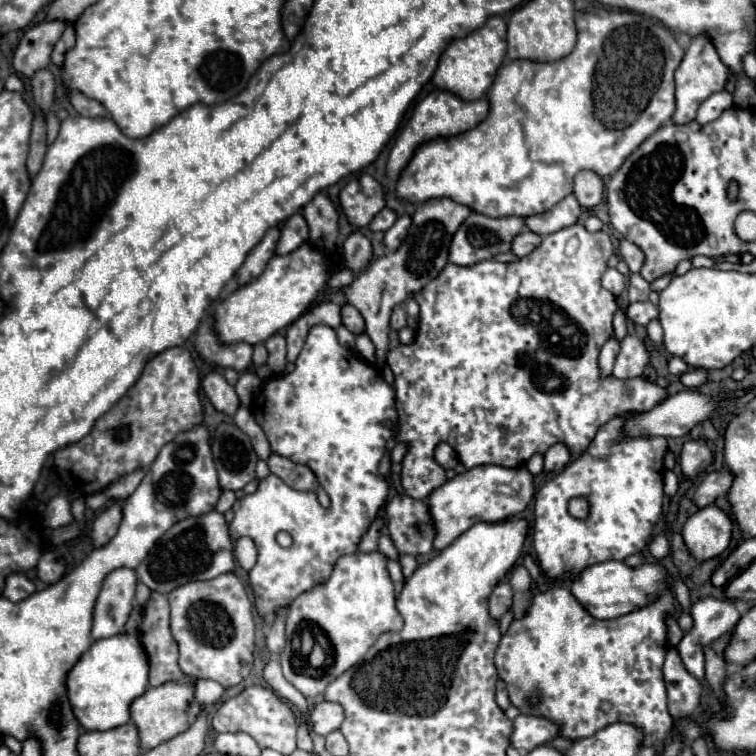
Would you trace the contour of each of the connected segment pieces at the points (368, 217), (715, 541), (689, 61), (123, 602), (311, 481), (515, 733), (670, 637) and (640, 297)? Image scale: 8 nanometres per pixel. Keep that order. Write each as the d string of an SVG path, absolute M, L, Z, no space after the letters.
M367 173L351 179L339 193L339 203L351 225L369 225L385 207L381 185Z
M709 505L687 519L681 535L693 559L707 561L729 547L731 527L733 521L729 515L715 505Z
M699 33L699 35L691 37L689 49L685 51L685 57L683 57L681 65L679 65L677 71L675 71L675 85L677 85L675 99L677 99L677 109L675 109L673 121L679 123L679 125L693 121L693 119L695 119L695 113L697 113L697 109L699 109L699 105L701 105L709 95L723 91L729 77L731 77L731 69L719 59L717 49L715 49L711 37L709 37L707 33Z
M129 567L115 569L105 577L93 609L93 639L111 637L123 631L133 609L135 587L137 573Z
M271 453L269 461L267 461L269 469L273 475L277 475L285 485L289 485L291 489L297 489L297 491L313 491L319 499L319 503L323 507L329 507L329 497L327 493L321 489L321 485L317 483L313 471L307 467L307 465L299 465L299 463L293 463L291 459L287 457L281 457L277 453Z
M517 715L513 719L513 731L509 735L509 745L515 749L533 751L535 747L557 737L557 725L545 721L543 717Z
M665 617L665 625L667 625L667 643L671 645L671 647L675 647L679 641L681 641L681 637L683 637L683 631L679 629L679 625L677 625L677 621L675 621L675 617Z
M633 273L629 277L629 291L627 291L627 297L629 301L647 301L651 289L649 289L649 283L639 275L639 273Z

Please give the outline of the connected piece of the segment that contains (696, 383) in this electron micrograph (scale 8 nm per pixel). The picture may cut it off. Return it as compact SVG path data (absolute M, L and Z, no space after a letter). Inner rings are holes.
M695 369L695 371L687 371L687 373L681 375L681 383L685 387L691 387L691 389L699 389L705 381L707 381L707 371L705 369Z

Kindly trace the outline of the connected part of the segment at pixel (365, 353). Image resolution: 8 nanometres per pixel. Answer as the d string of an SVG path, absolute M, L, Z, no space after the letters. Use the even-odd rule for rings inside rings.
M359 333L359 335L355 337L355 349L357 349L357 353L359 353L365 361L369 361L369 363L375 361L375 347L373 347L373 343L369 341L369 337L367 337L365 333Z

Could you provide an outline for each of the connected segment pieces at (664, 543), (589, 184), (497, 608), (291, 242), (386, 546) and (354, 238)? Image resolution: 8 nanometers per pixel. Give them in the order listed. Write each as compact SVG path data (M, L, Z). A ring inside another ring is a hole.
M659 533L657 537L653 537L653 541L649 543L649 553L655 559L663 559L669 553L669 541L667 541L667 537L663 533Z
M589 171L577 173L573 181L573 195L581 207L591 209L599 205L603 201L603 179Z
M499 581L489 597L489 613L491 617L499 619L509 607L511 607L511 601L513 601L513 589L509 583L505 581Z
M295 213L281 227L281 239L277 243L277 253L279 255L291 253L291 251L295 251L297 247L301 247L307 241L309 241L307 221L305 221L305 217L301 213Z
M381 533L381 535L379 535L379 547L377 547L377 549L379 549L383 555L387 555L387 557L391 557L391 559L397 561L399 551L395 549L395 545L391 543L391 539L389 539L387 533Z
M351 231L341 245L341 253L345 267L353 269L353 273L357 275L371 261L371 241L361 231Z

